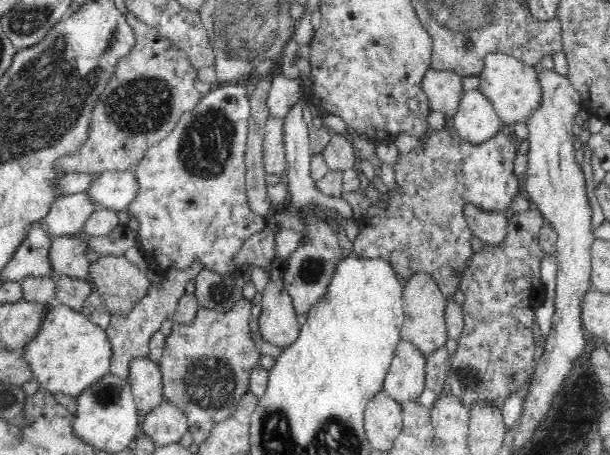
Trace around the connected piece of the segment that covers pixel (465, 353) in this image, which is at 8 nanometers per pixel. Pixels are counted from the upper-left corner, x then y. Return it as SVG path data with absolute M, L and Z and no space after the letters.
M529 208L521 213L515 212L513 217L507 220L503 241L497 245L483 242L483 247L479 251L473 251L473 255L462 265L457 288L465 295L462 306L464 328L456 339L455 353L450 356L448 381L451 393L459 397L469 409L477 400L489 400L489 403L501 409L504 399L526 382L535 365L537 339L533 335L532 327L536 309L546 296L539 274L539 261L545 254L539 244L540 229L545 221L539 209Z

